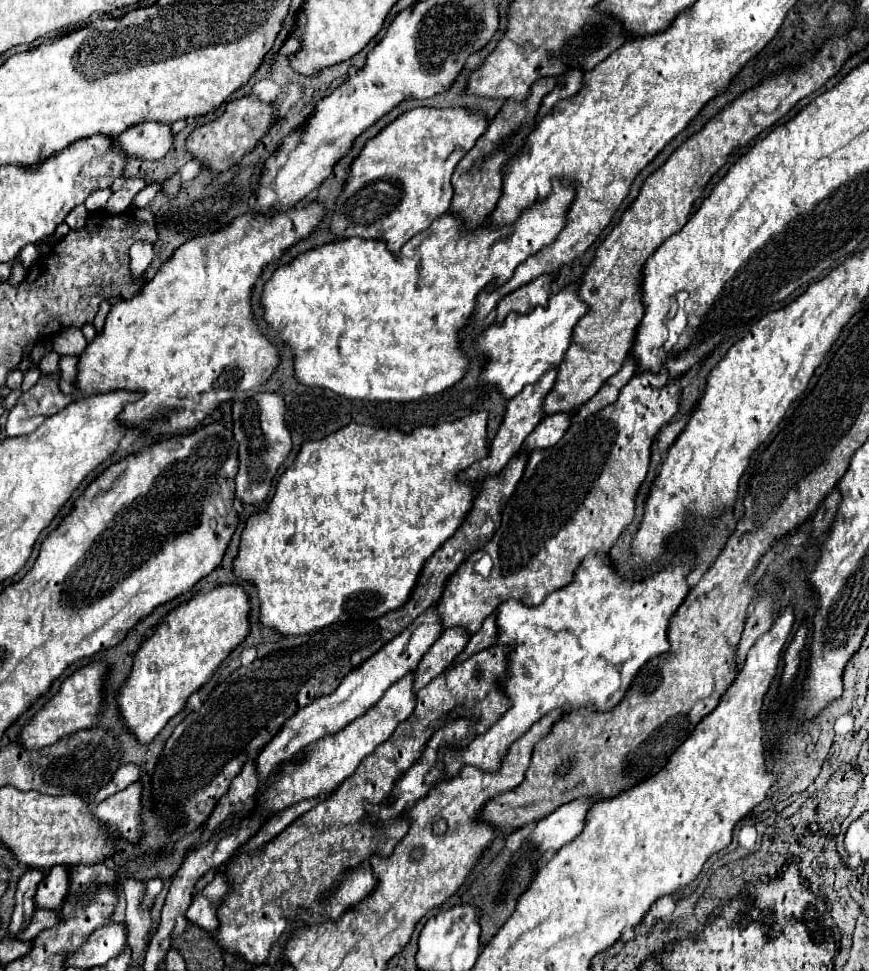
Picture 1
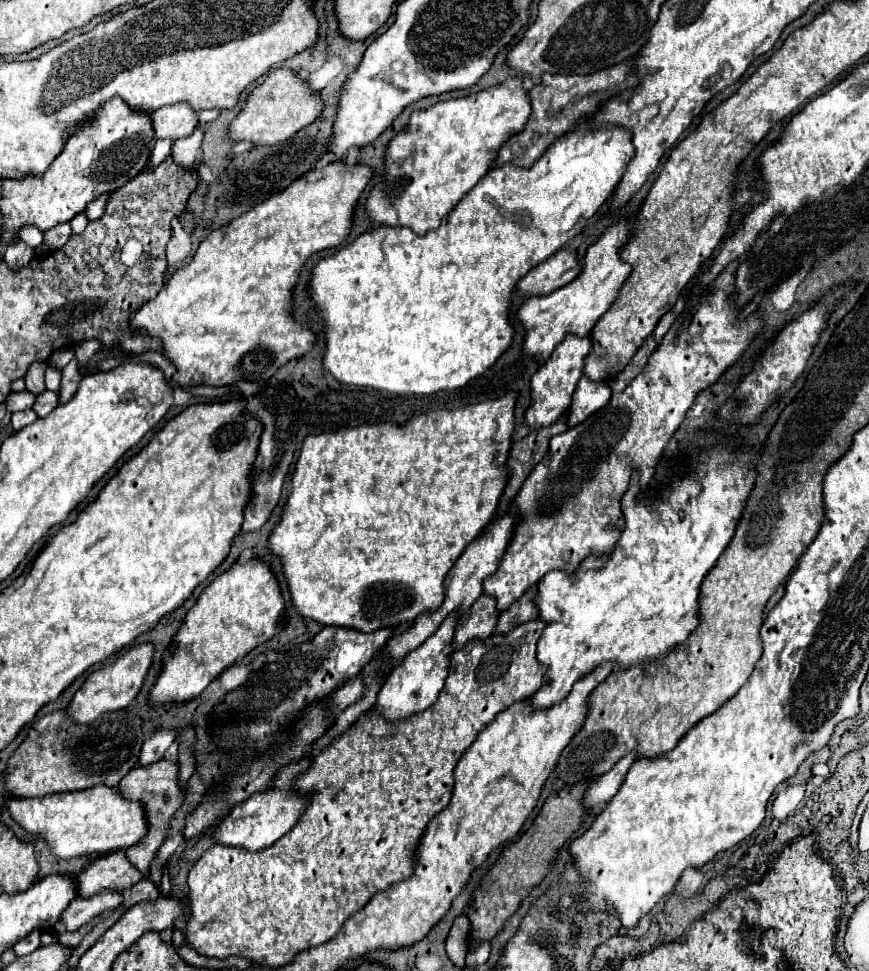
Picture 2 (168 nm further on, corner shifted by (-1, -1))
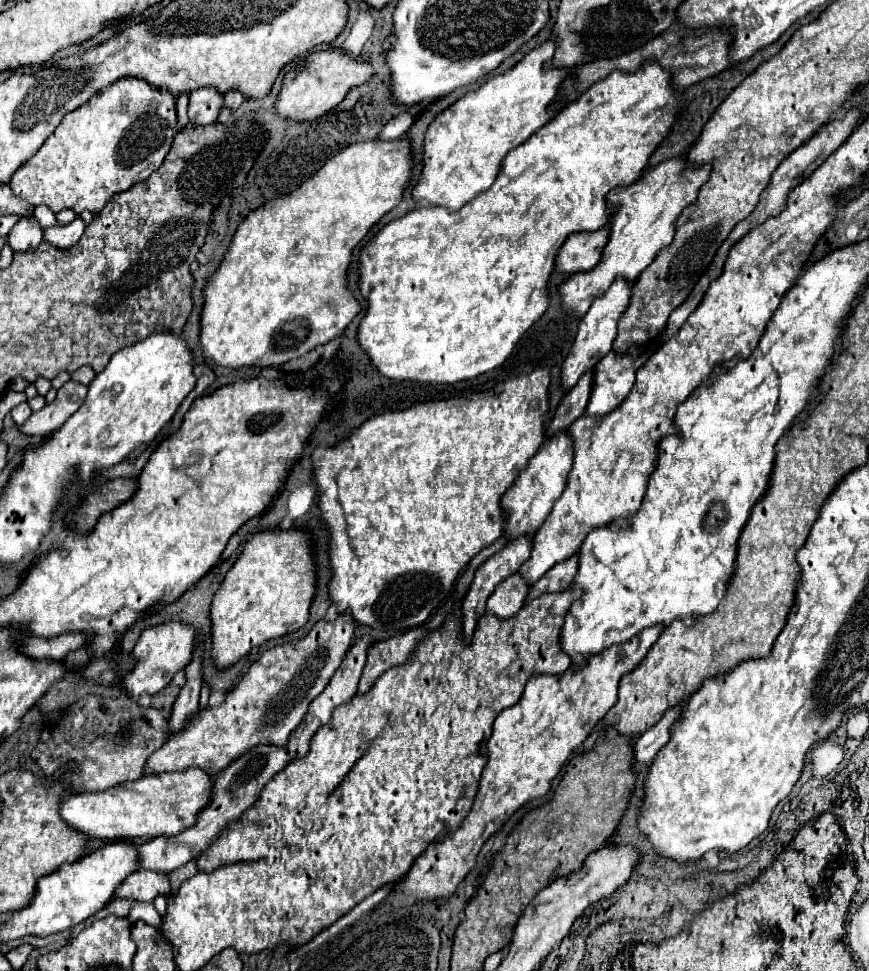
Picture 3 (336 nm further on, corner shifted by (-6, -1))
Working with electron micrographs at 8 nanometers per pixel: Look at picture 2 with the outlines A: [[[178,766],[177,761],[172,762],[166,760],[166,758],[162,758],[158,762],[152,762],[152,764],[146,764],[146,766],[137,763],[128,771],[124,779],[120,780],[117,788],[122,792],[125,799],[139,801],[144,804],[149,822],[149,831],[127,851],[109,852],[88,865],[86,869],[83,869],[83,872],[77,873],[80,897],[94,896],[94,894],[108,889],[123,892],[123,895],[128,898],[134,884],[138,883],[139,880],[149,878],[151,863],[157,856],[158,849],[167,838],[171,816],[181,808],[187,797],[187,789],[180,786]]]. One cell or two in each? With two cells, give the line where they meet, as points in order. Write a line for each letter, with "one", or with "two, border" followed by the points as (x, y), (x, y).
A: two, border (126, 851), (126, 855), (142, 871), (148, 871)

